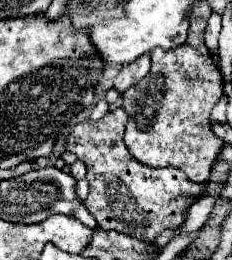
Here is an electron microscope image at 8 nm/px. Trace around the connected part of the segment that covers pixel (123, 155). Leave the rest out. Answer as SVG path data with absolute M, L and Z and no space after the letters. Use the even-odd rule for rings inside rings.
M118 106L98 122L78 122L68 136L66 150L74 152L88 168L86 176L90 182L90 194L84 200L84 206L94 214L98 226L102 230L118 230L144 242L152 242L162 230L176 228L184 222L186 208L190 206L192 198L202 192L202 186L190 182L184 176L184 172L176 168L156 170L142 166L138 160L130 156L126 146L116 144L116 148L108 150L98 148L100 154L82 154L82 132L124 132L126 120L128 118L124 108Z

